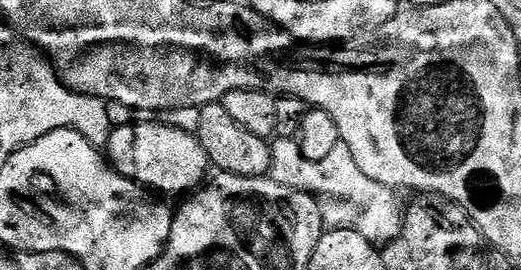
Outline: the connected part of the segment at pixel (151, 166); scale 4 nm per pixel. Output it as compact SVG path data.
M135 120L126 126L114 127L104 153L116 173L159 195L186 193L189 195L207 181L206 170L211 169L197 133L168 127L155 120L149 122Z

